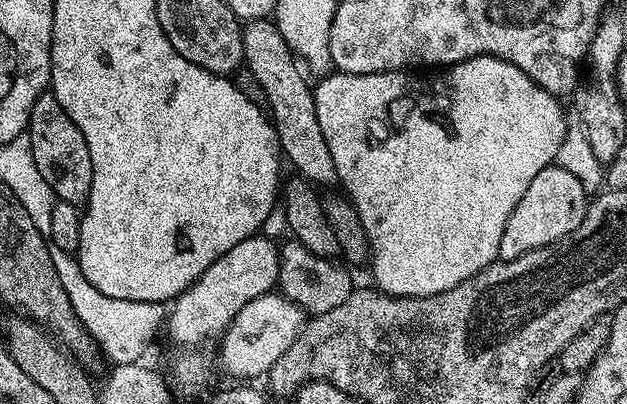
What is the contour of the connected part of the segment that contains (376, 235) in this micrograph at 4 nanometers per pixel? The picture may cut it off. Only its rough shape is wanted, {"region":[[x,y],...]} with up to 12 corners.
{"region":[[498,57],[322,76],[376,288],[498,260],[562,102]]}

